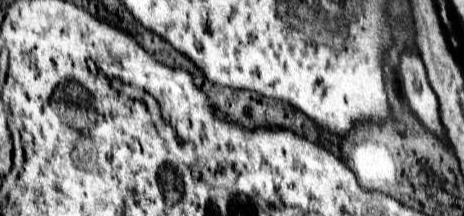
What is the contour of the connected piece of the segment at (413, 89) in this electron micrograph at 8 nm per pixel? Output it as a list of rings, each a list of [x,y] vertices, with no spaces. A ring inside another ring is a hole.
[[[418,52],[402,54],[400,74],[402,74],[402,86],[410,102],[410,108],[430,132],[436,132],[436,136],[442,138],[444,128],[438,114],[438,98],[434,96],[434,90],[428,84],[426,70]]]

